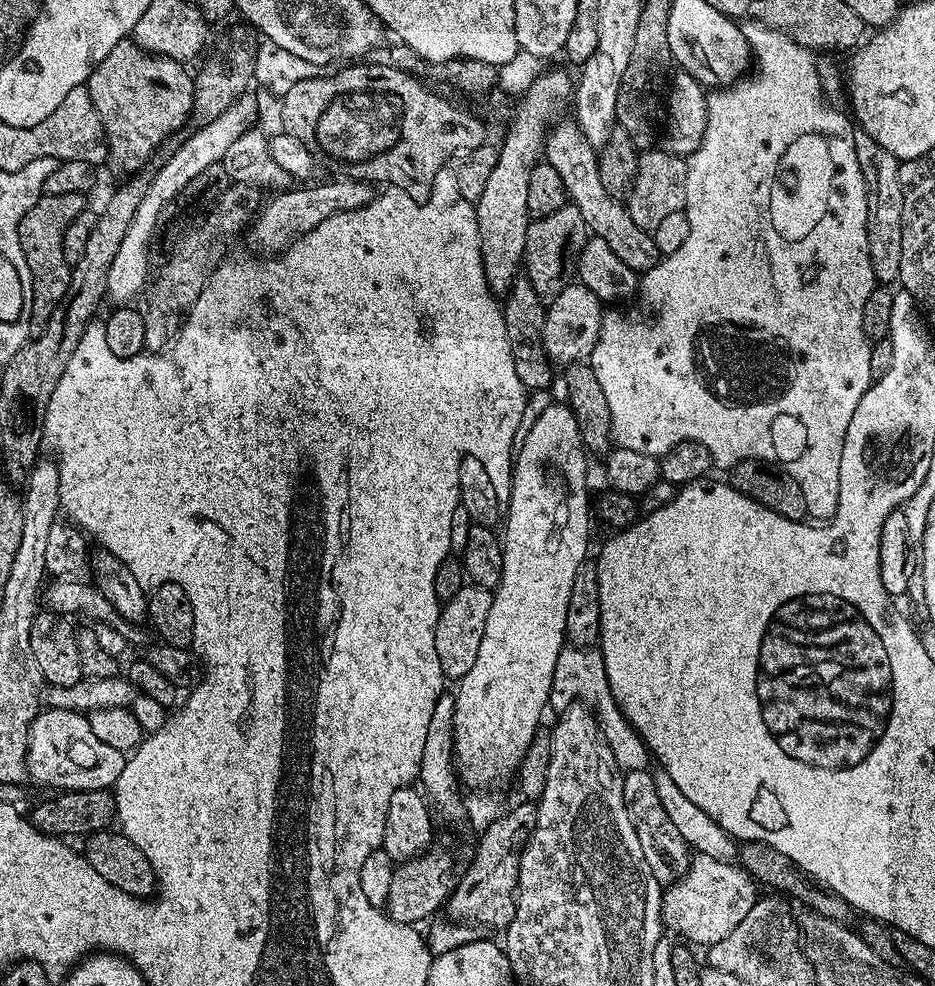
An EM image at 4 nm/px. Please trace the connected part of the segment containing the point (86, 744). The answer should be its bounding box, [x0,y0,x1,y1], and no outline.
[28,707,125,792]

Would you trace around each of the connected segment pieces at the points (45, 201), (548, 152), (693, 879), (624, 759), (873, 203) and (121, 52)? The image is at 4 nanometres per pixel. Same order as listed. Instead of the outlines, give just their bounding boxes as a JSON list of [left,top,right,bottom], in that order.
[[18,194,86,337],[543,118,658,274],[660,854,758,946],[548,646,649,772],[854,130,902,283],[87,39,194,178]]

